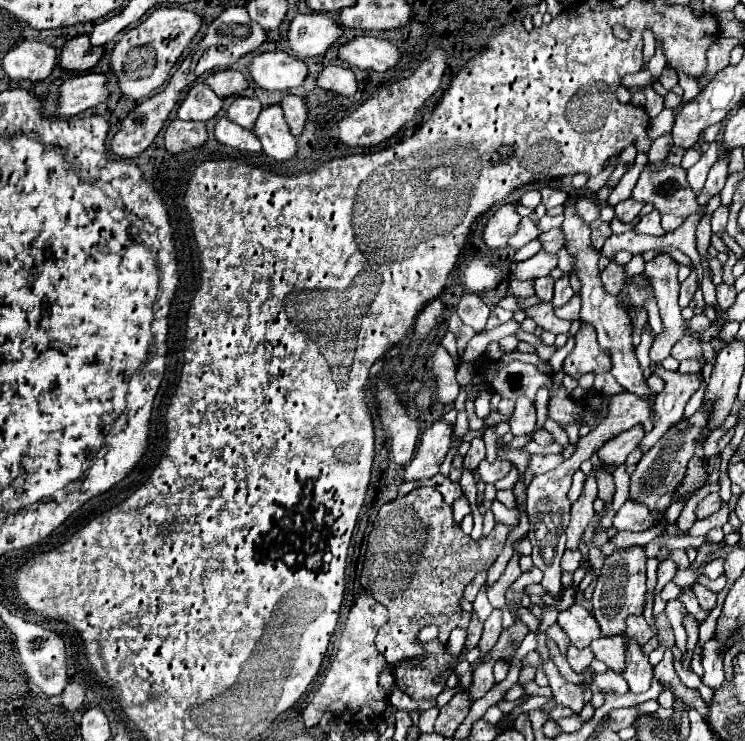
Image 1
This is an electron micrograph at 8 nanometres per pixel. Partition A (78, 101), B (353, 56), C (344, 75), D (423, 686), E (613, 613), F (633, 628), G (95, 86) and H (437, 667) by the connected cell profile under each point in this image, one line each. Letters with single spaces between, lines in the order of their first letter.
A G
B
C
D H
E
F

